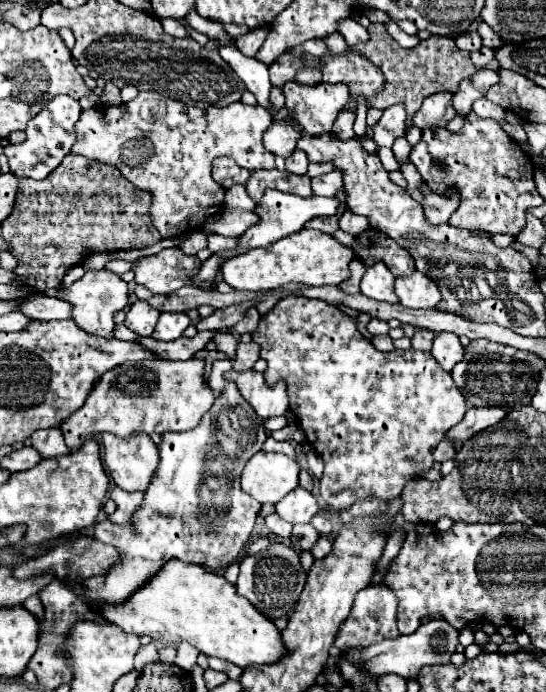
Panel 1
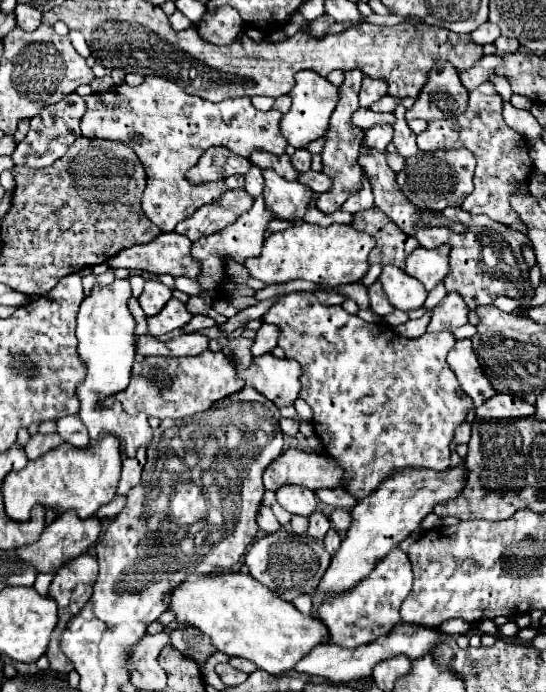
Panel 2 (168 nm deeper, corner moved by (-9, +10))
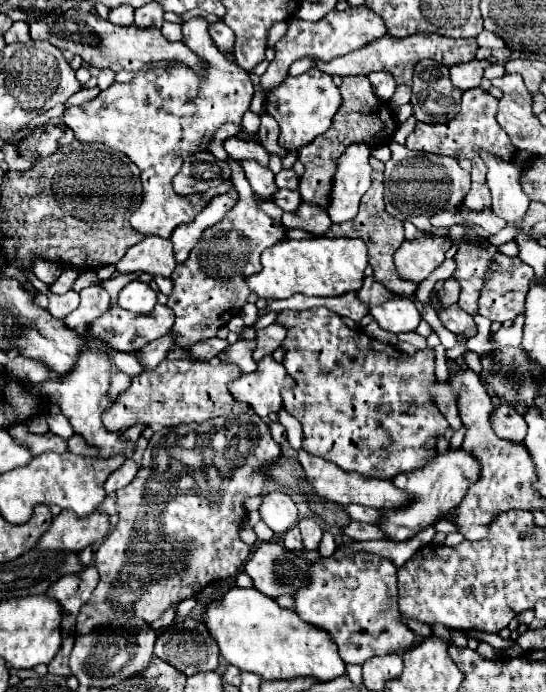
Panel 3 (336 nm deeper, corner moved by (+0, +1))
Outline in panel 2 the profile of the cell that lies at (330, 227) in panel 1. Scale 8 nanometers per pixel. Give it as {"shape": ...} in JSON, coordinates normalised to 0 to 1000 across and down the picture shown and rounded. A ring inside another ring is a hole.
{"shape":[[[634,103],[634,114],[623,123],[623,140],[626,143],[623,143],[615,160],[608,163],[604,184],[597,189],[597,207],[593,207],[593,218],[590,218],[590,238],[593,238],[590,247],[612,259],[612,267],[604,276],[582,282],[582,288],[579,288],[579,299],[590,308],[619,305],[626,299],[626,293],[641,282],[656,279],[656,270],[663,270],[663,243],[652,236],[656,210],[663,204],[663,189],[641,178],[641,166],[656,158],[656,129],[659,129],[663,111],[667,108],[659,103]]]}

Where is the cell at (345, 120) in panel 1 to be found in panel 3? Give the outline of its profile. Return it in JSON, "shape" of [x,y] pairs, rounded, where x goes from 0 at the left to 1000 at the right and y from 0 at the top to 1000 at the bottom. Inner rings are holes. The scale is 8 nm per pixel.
{"shape":[[[683,104],[672,113],[687,124],[687,136],[698,145],[712,145],[720,139],[720,133],[727,130],[727,118],[723,118],[720,107],[712,107],[712,104]]]}

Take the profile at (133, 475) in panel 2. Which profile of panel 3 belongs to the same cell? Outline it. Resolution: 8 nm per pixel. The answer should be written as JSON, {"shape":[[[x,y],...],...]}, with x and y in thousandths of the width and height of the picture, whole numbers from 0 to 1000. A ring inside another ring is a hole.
{"shape":[[[233,662],[233,665],[225,668],[225,673],[214,676],[214,679],[196,691],[196,697],[192,697],[192,711],[203,714],[203,711],[214,711],[218,705],[233,702],[233,699],[247,691],[251,679],[255,679],[255,671],[251,671],[244,662]]]}

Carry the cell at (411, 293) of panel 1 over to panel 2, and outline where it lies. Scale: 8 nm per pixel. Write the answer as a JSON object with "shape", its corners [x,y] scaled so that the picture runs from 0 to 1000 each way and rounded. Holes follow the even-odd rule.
{"shape":[[[806,354],[791,363],[766,357],[747,374],[744,374],[744,395],[758,403],[766,403],[780,421],[791,421],[802,409],[810,409],[824,392],[821,383],[821,354]]]}

